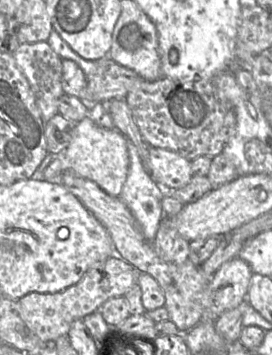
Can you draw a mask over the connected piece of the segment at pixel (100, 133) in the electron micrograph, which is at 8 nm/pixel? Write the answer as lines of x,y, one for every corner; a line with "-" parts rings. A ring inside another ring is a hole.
88,116
76,122
71,140
65,148
68,169
95,182
111,196
119,197
129,168
128,141
115,128
103,128

